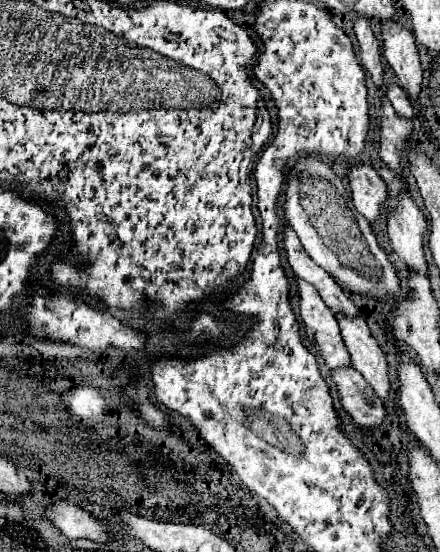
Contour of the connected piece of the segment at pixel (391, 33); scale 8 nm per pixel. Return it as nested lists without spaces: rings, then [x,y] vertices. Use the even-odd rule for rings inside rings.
[[[388,22],[382,32],[384,58],[398,76],[398,84],[406,90],[410,100],[418,100],[422,92],[424,70],[420,66],[414,34],[398,22]]]

